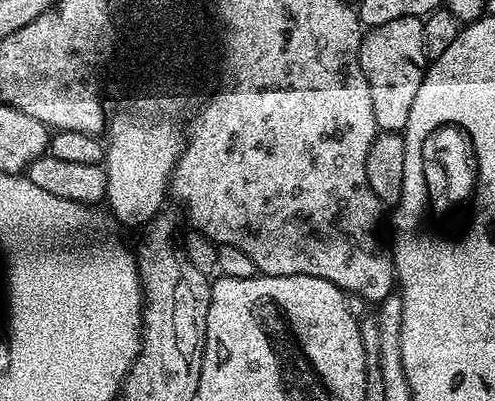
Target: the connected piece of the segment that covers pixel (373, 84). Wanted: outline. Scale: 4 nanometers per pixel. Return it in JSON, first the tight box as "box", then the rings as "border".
{"box":[358,16,428,132],"border":[[[405,16],[369,29],[363,35],[358,61],[368,82],[372,114],[376,114],[379,129],[384,132],[402,132],[412,110],[412,101],[416,99],[416,90],[420,90],[420,82],[428,67],[422,20],[417,16]]]}

